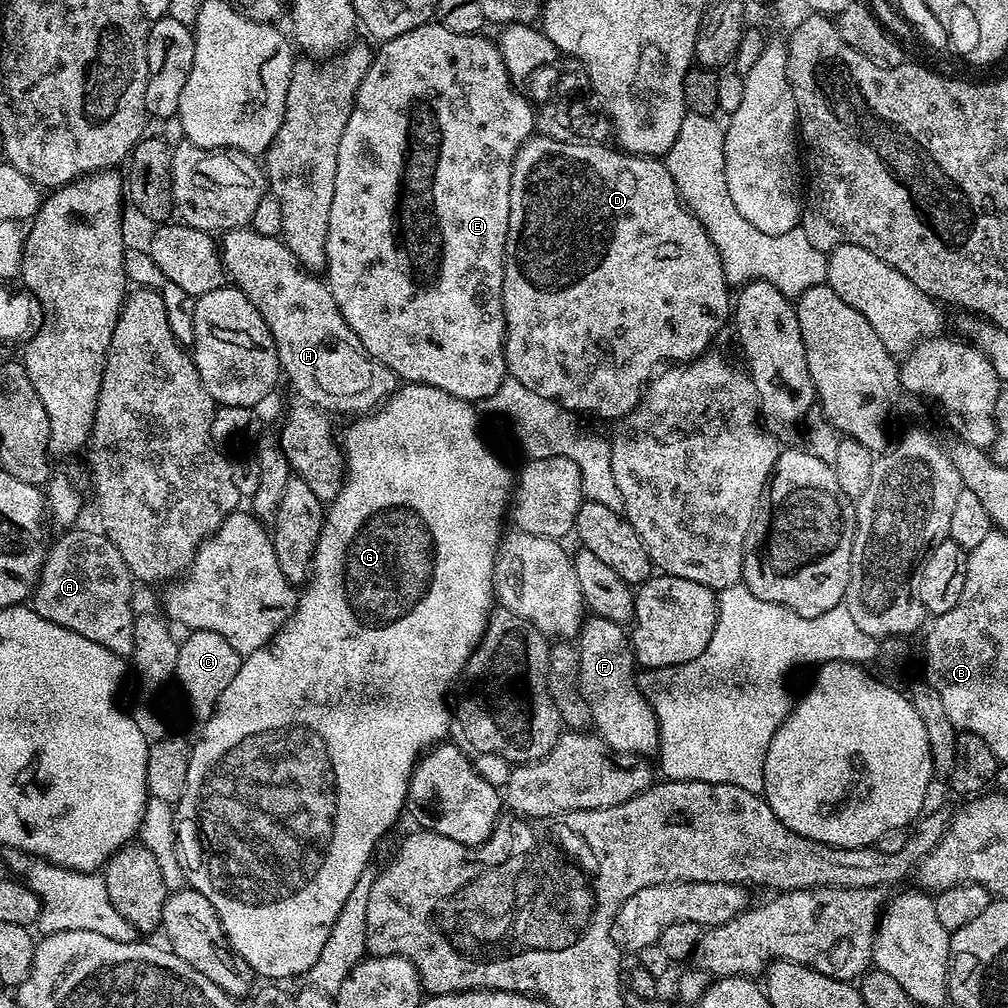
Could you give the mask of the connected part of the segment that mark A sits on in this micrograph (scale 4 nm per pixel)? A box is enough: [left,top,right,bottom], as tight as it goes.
[30,527,137,657]

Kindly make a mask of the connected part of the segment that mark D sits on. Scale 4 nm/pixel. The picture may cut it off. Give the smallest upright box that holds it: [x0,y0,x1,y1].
[502,134,734,422]

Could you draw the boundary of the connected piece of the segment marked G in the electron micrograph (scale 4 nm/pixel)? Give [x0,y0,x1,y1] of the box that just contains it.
[175,383,514,982]

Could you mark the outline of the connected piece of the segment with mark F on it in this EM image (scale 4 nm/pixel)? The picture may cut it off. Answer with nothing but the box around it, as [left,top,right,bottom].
[578,615,660,757]

